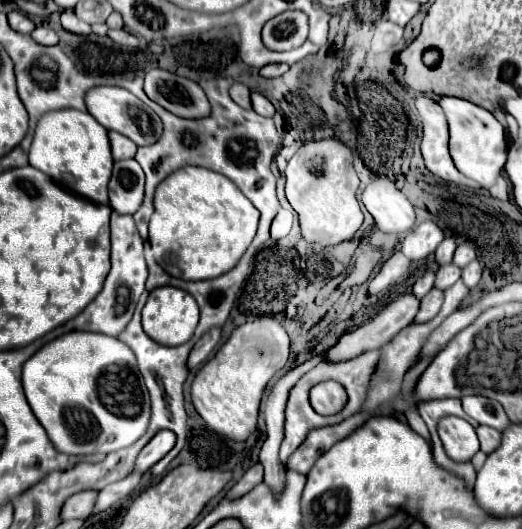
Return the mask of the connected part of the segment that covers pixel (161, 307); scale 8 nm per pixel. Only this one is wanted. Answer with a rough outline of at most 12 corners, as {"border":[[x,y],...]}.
{"border":[[157,287],[143,331],[159,345],[183,345],[199,323],[187,291]]}

